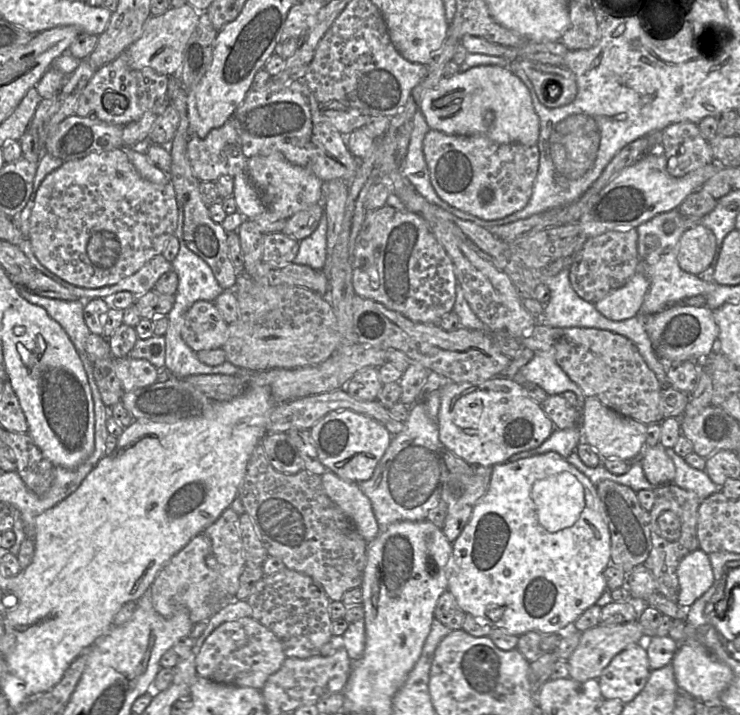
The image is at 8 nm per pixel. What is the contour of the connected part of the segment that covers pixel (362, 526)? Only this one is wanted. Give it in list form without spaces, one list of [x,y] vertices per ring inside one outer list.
[[[332,471],[321,475],[327,496],[349,517],[367,543],[380,533],[370,500],[362,493],[358,483],[346,481]]]

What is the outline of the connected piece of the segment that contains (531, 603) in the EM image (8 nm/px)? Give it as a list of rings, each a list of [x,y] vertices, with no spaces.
[[[547,452],[516,461],[507,461],[492,467],[491,480],[485,495],[475,505],[468,523],[452,543],[447,591],[454,596],[458,606],[465,614],[470,614],[492,628],[499,628],[510,635],[519,637],[529,631],[546,634],[576,631],[573,628],[573,623],[586,609],[596,604],[607,590],[604,571],[610,564],[611,535],[600,512],[600,500],[596,485],[560,454]]]

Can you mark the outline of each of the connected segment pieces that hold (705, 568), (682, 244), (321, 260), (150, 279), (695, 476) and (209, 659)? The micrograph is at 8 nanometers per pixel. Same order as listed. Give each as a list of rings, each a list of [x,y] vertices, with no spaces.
[[[699,548],[691,552],[680,562],[677,576],[677,604],[683,609],[688,609],[714,583],[709,555]]]
[[[698,224],[686,230],[677,243],[677,261],[682,270],[698,275],[712,264],[715,250],[714,233]]]
[[[324,213],[316,230],[299,242],[299,250],[293,261],[295,264],[323,270],[327,258],[327,226],[327,218]]]
[[[24,239],[24,247],[28,258],[31,260],[31,263],[37,270],[42,272],[57,284],[68,289],[72,294],[77,294],[80,296],[94,296],[93,298],[98,298],[97,296],[108,293],[114,295],[119,291],[131,292],[135,297],[143,295],[150,290],[153,290],[158,279],[164,273],[172,269],[172,263],[167,261],[163,255],[160,254],[145,263],[136,273],[122,279],[117,284],[95,289],[82,288],[62,280],[44,266],[42,266],[34,255],[31,243],[28,239]]]
[[[672,448],[666,449],[666,453],[672,459],[676,468],[673,479],[674,485],[696,493],[701,500],[719,490],[720,487],[710,479],[705,470],[702,471],[691,467]]]
[[[250,616],[224,622],[215,628],[202,644],[195,663],[198,676],[223,684],[261,690],[268,677],[281,667],[285,658],[277,636]]]

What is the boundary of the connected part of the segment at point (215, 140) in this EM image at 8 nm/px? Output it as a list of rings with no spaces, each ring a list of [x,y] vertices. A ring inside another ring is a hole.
[[[231,117],[204,138],[191,134],[187,142],[187,155],[192,171],[200,182],[215,182],[220,176],[234,177],[244,173],[249,160],[243,154]]]

